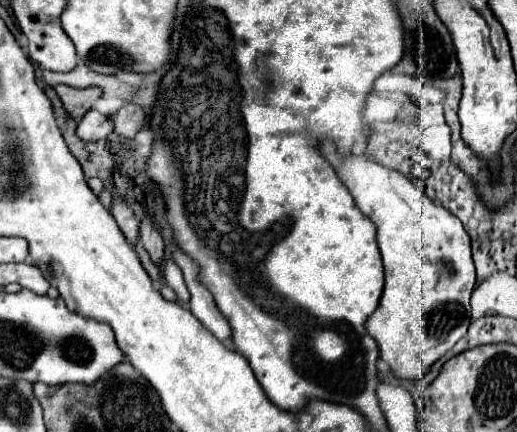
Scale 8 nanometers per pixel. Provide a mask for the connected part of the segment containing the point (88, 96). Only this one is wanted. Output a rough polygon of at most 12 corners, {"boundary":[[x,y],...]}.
{"boundary":[[55,86],[69,116],[79,122],[101,88]]}

